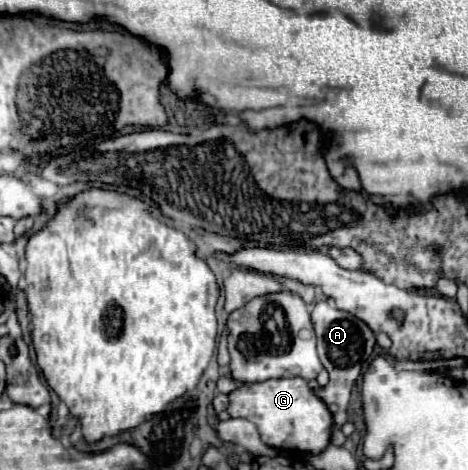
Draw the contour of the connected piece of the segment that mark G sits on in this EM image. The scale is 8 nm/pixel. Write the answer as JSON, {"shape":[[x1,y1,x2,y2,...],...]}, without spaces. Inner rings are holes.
{"shape":[[277,378,259,384,243,384,229,394,227,410,233,418,251,420,257,426,261,440,275,450,321,454,331,442,333,416,303,378]]}

